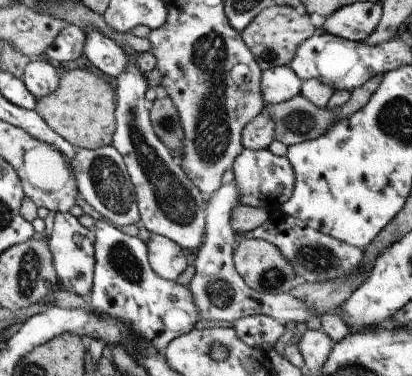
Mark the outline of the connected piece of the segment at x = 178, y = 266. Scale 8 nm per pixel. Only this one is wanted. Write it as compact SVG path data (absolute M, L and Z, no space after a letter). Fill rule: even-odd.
M151 234L145 244L151 268L165 280L175 280L188 267L184 251L174 241L158 234Z

